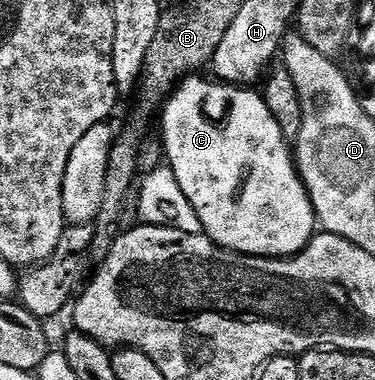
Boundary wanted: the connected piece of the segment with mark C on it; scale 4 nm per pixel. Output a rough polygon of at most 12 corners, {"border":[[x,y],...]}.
{"border":[[188,76],[161,148],[204,233],[296,256],[311,196],[258,91]]}

